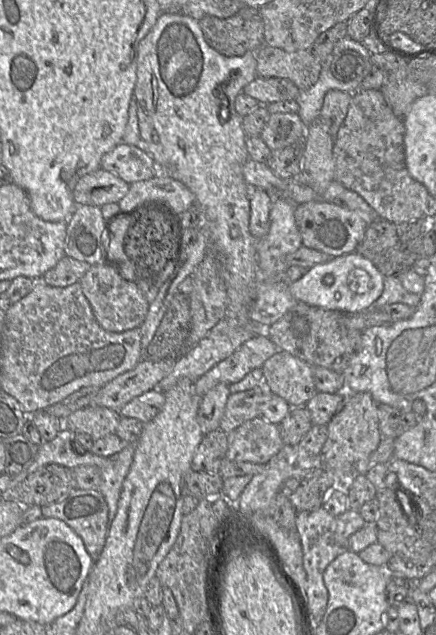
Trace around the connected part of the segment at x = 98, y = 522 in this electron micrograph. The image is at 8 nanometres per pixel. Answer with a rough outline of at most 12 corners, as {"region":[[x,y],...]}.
{"region":[[75,489],[41,509],[82,538],[97,561],[110,526],[100,491]]}

